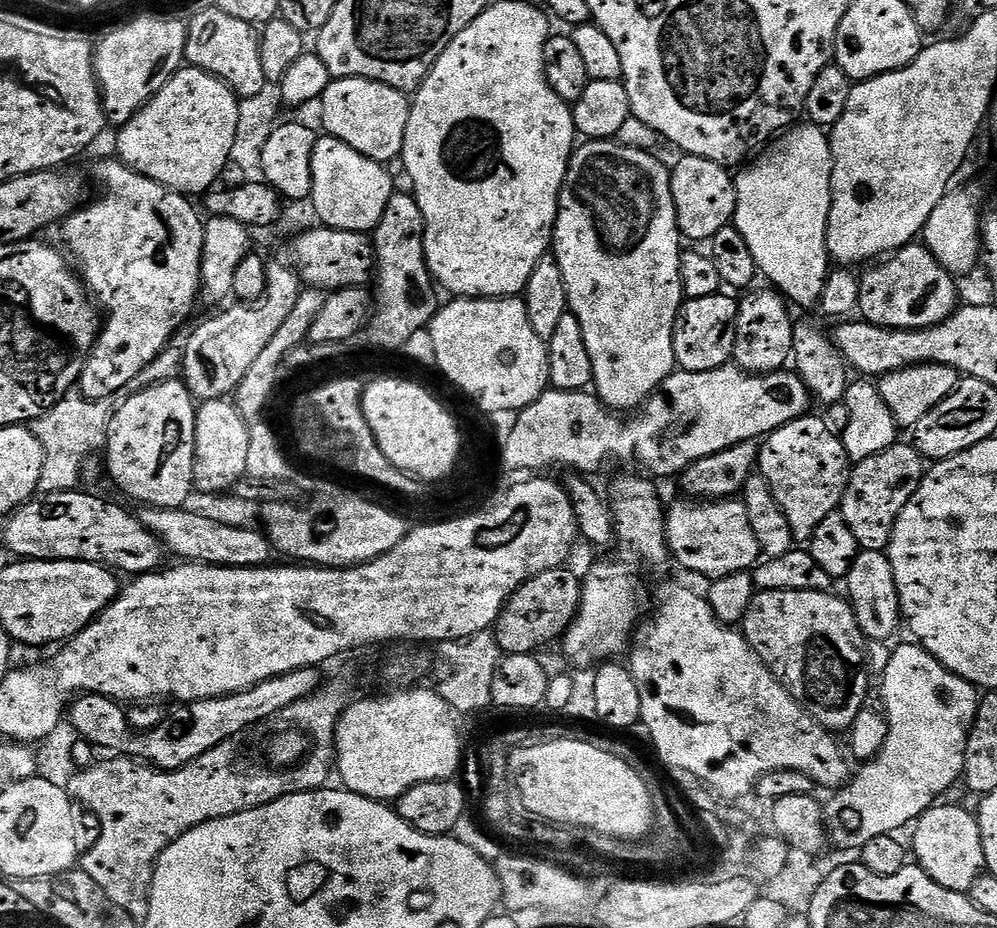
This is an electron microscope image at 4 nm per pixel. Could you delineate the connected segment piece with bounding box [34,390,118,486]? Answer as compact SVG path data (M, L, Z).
M76 390L61 397L59 403L44 417L43 423L37 423L34 428L37 435L43 435L44 441L45 459L40 479L41 485L48 486L47 484L52 479L59 482L62 479L81 478L81 468L86 456L96 450L105 449L106 431L117 406L118 402L115 397L87 400Z

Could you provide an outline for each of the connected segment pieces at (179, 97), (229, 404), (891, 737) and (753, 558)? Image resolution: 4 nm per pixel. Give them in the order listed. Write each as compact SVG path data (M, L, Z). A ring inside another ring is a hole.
M185 66L172 75L172 80L166 82L166 86L162 86L162 90L158 90L158 94L154 94L152 101L144 107L141 112L130 118L128 124L123 125L119 129L120 132L116 136L116 152L115 155L125 164L130 166L138 174L142 174L146 178L150 178L154 182L158 182L162 186L166 186L170 190L180 192L183 196L189 198L199 197L201 194L207 193L209 190L217 187L222 170L228 165L231 158L231 147L234 146L235 135L238 131L239 108L241 99L226 82L220 80L214 74L210 74L206 70L198 70L191 66Z
M231 399L205 400L196 410L194 488L197 492L228 494L247 477L250 430Z
M919 643L904 644L901 648L898 646L892 648L892 657L890 658L890 666L886 666L886 670L882 674L884 680L884 708L888 718L888 737L882 746L882 750L876 755L875 760L869 760L863 765L864 768L860 773L853 775L843 788L835 793L836 796L832 801L826 804L826 828L830 833L831 843L837 844L840 848L853 848L859 850L866 846L866 842L874 842L874 838L879 836L891 836L899 833L899 828L911 825L920 819L922 813L928 811L945 795L945 792L953 784L957 783L964 775L964 755L966 754L966 746L968 745L968 733L972 730L972 723L976 720L976 712L980 709L981 697L978 695L978 689L970 682L966 682L961 676L955 676L950 670L946 670L946 666L942 666L934 659L927 650L921 648Z
M680 498L673 508L667 509L664 529L668 535L669 553L680 563L679 567L706 575L712 581L735 572L747 572L762 556L748 508L740 498L711 502Z

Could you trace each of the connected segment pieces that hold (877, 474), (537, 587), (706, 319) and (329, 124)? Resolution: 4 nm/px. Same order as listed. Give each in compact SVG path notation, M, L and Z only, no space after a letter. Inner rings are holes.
M898 442L874 458L859 461L849 471L848 485L840 499L839 511L846 518L854 538L866 552L882 552L892 540L892 531L914 490L924 481L926 461L911 443Z
M567 567L546 570L513 592L500 611L500 617L494 625L498 646L504 654L536 654L539 648L561 639L569 626L576 620L582 597L582 580L578 575L568 572Z
M719 291L710 298L685 299L672 332L674 358L683 371L718 370L732 360L740 300L724 295L723 291Z
M366 78L333 79L324 95L320 97L318 107L320 107L320 120L324 123L323 131L327 135L346 142L346 146L350 146L350 150L358 150L358 154L385 166L392 159L403 157L410 100L397 88L391 88L377 80L367 80Z

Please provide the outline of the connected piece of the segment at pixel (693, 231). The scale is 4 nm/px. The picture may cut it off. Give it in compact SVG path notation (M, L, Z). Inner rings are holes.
M697 156L679 157L676 168L671 169L672 193L676 207L676 221L685 241L711 241L718 230L729 227L736 215L736 182L733 173L718 162Z

